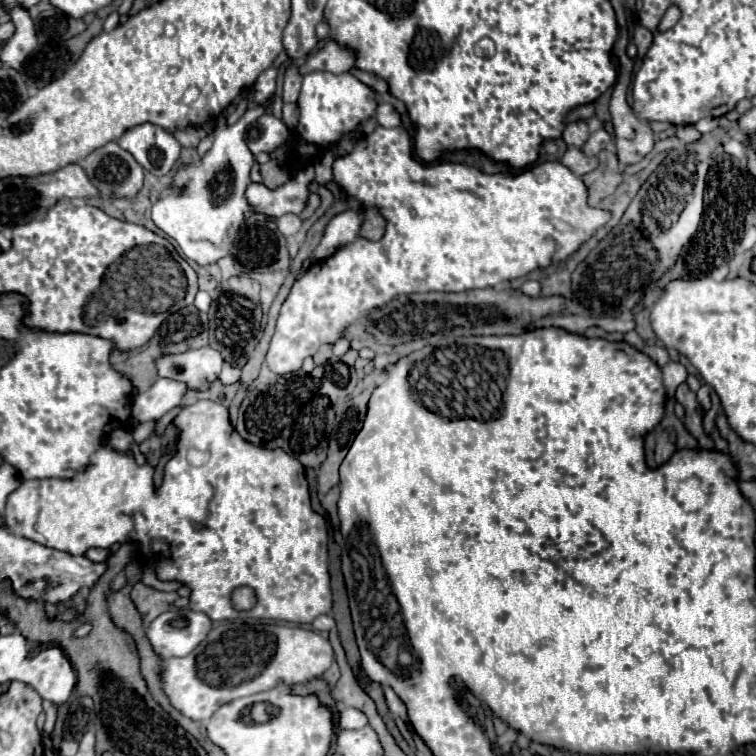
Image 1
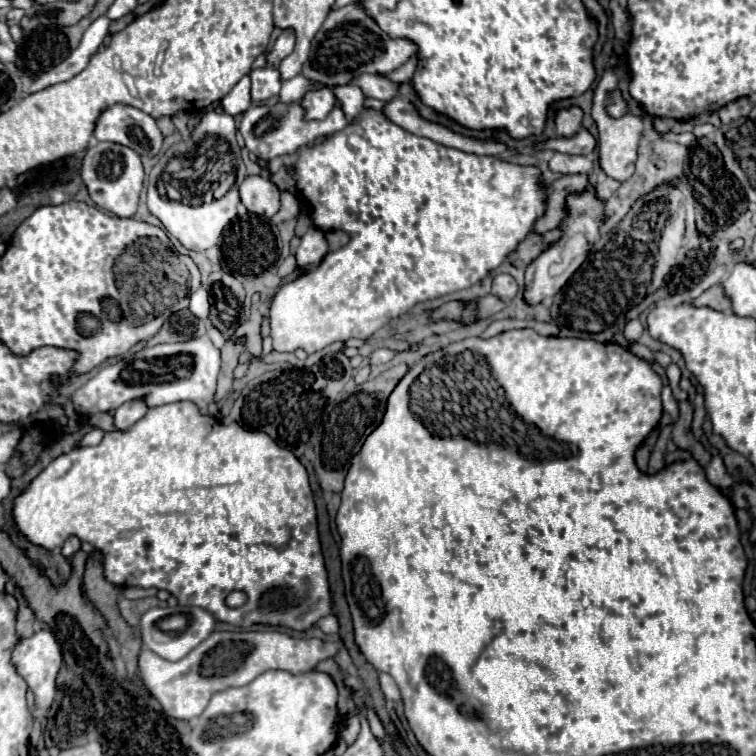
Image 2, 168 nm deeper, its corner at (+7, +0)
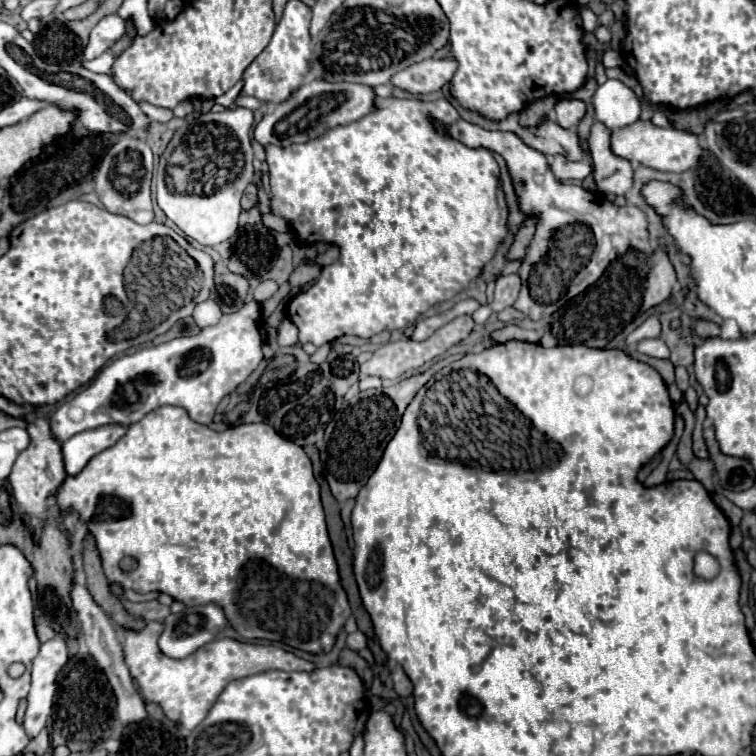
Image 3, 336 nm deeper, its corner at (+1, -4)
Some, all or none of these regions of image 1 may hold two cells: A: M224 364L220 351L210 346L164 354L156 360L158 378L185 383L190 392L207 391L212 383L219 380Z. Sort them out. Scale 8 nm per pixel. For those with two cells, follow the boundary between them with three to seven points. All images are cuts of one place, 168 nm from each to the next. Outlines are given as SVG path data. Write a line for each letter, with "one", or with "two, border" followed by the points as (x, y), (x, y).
A: one

